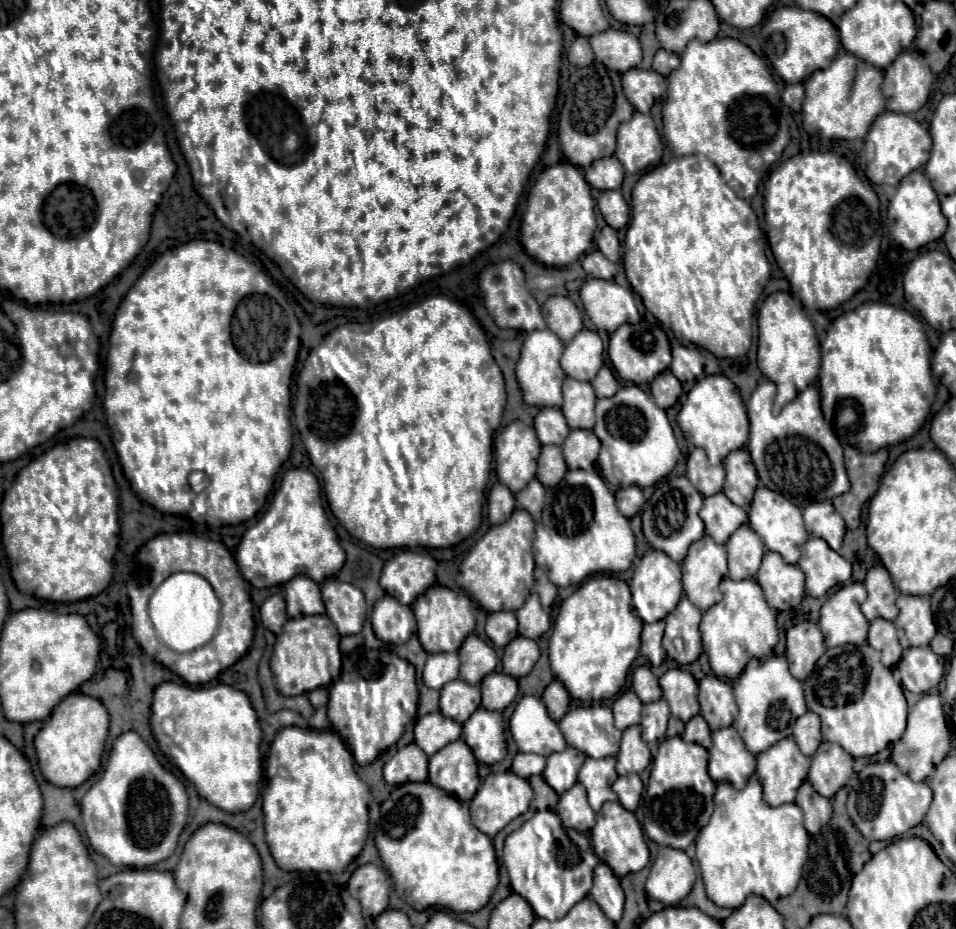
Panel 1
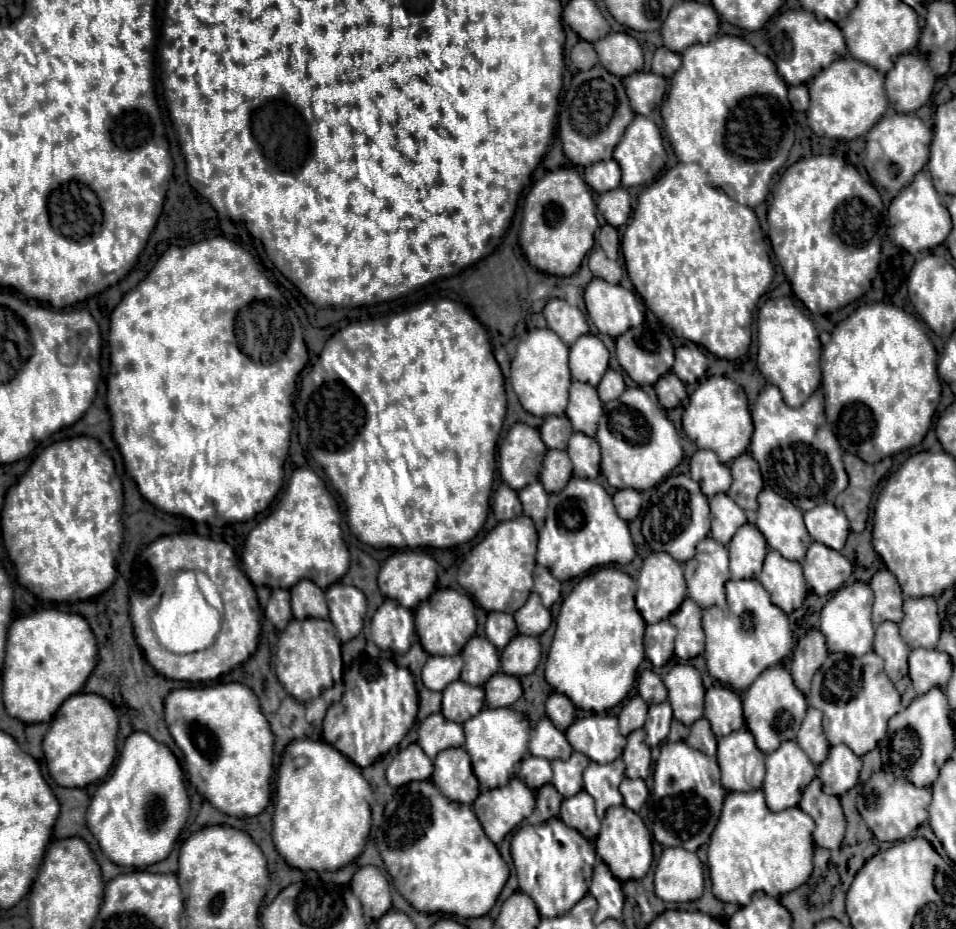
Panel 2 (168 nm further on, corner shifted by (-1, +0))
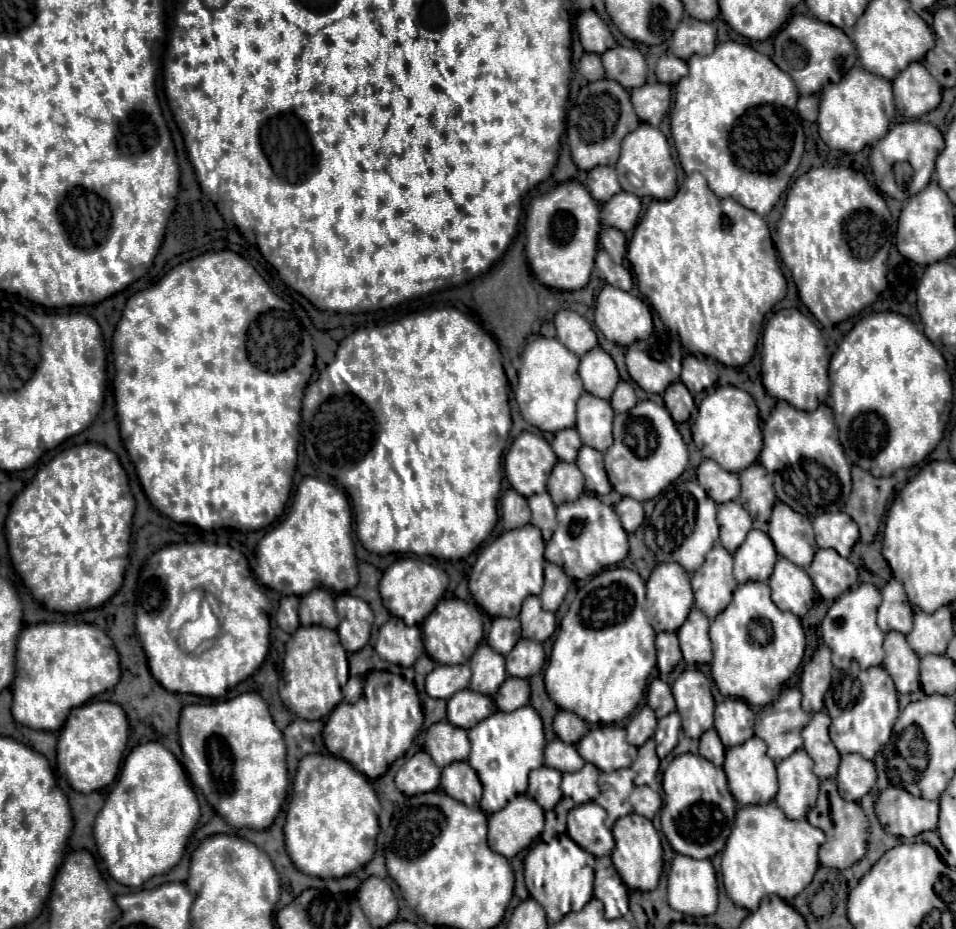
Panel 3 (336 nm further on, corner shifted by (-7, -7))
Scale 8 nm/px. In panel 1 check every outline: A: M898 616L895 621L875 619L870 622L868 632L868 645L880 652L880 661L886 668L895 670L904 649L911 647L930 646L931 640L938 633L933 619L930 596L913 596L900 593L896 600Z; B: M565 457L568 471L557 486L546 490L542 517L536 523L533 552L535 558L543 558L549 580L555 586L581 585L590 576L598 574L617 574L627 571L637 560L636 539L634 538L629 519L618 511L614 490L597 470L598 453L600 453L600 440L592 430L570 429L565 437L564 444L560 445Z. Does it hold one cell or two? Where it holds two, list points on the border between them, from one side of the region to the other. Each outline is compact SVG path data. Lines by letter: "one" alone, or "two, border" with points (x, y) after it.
A: two, border (894, 621), (893, 623), (898, 631), (900, 642), (904, 648)
B: two, border (568, 470), (575, 468), (596, 470)

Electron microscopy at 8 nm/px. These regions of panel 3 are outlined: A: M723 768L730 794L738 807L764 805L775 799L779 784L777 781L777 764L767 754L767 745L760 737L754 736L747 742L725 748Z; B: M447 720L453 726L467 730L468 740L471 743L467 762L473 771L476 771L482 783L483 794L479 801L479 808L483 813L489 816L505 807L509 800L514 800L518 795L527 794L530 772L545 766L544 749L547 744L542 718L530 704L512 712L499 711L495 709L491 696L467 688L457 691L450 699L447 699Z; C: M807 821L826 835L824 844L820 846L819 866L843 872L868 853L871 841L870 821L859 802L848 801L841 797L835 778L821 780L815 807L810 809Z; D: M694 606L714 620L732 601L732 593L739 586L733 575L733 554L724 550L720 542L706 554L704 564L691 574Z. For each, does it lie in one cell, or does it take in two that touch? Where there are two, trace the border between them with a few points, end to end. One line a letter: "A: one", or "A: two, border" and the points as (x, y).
A: one
B: two, border (494, 708), (485, 718), (467, 730)
C: one
D: one

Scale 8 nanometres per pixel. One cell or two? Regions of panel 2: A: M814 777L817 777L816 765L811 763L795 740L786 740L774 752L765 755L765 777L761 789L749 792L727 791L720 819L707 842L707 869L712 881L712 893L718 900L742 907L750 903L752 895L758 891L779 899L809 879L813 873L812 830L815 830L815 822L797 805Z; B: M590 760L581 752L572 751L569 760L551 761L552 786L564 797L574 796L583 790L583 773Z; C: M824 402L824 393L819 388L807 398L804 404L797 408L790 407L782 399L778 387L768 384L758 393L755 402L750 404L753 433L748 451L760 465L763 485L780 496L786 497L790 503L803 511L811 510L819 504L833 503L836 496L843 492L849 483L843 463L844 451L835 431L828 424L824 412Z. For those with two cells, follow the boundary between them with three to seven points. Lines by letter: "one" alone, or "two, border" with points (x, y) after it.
A: two, border (760, 789), (763, 791), (765, 804), (772, 811), (796, 806)
B: one
C: one

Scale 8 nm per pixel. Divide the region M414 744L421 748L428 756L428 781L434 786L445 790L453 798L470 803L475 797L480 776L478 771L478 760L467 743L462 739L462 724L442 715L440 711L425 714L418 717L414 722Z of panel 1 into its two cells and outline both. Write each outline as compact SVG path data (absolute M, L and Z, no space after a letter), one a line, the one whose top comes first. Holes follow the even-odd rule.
M440 711L418 717L414 725L413 743L428 757L445 745L462 739L462 724L442 715Z
M464 739L455 740L428 757L428 781L453 798L470 803L481 782L478 764Z

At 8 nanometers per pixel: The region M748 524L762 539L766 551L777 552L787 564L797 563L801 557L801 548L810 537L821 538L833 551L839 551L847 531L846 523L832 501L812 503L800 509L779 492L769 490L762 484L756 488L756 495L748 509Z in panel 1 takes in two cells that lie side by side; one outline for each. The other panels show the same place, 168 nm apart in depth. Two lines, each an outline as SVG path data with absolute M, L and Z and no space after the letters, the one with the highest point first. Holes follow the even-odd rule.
M765 485L756 488L756 495L748 509L748 524L765 544L766 551L777 552L787 564L796 564L801 557L801 548L809 539L802 519L802 509L786 500L779 492L769 490Z
M832 501L807 505L802 509L802 519L809 537L821 538L833 551L840 550L847 529Z

